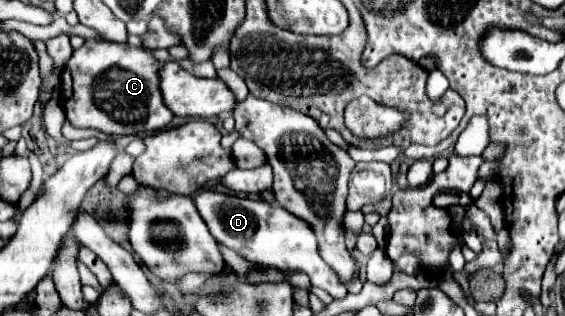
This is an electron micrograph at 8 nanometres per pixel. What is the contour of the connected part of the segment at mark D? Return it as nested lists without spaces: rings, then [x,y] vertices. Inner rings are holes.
[[[202,192],[196,198],[196,208],[202,220],[208,224],[212,236],[246,260],[262,262],[280,270],[302,270],[308,276],[316,276],[316,286],[328,290],[332,298],[346,296],[346,286],[318,252],[318,240],[312,226],[282,206],[260,200],[244,200],[222,192]],[[262,256],[268,256],[268,260]]]

